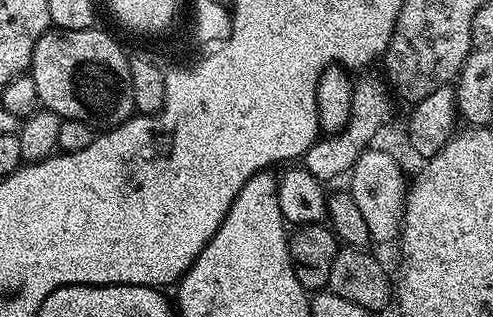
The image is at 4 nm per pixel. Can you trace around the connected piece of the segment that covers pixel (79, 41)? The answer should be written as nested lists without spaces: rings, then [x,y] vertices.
[[[51,27],[41,35],[41,39],[37,39],[37,43],[33,47],[29,76],[33,79],[33,83],[37,83],[37,95],[39,96],[39,103],[42,108],[53,111],[58,117],[62,117],[64,121],[80,121],[81,123],[90,125],[96,131],[106,131],[108,129],[116,129],[118,125],[125,123],[130,117],[136,116],[137,110],[133,103],[133,79],[129,79],[130,66],[131,62],[128,54],[123,54],[122,47],[102,27],[86,29],[85,31],[69,31],[68,29]]]

